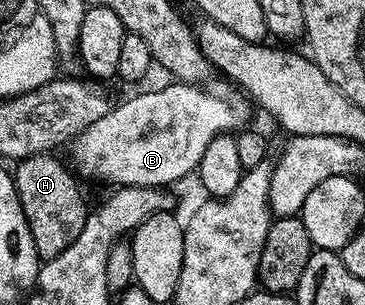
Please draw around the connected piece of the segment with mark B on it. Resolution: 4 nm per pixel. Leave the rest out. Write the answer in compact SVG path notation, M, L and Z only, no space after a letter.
M170 81L163 91L142 91L122 104L111 106L100 121L93 122L86 129L75 135L73 166L83 171L90 179L99 179L102 183L114 183L118 187L160 187L169 188L169 183L182 179L186 174L197 172L200 157L204 157L204 149L212 142L212 137L237 132L247 126L246 118L250 111L234 99L229 103L222 95L213 95L202 85Z

